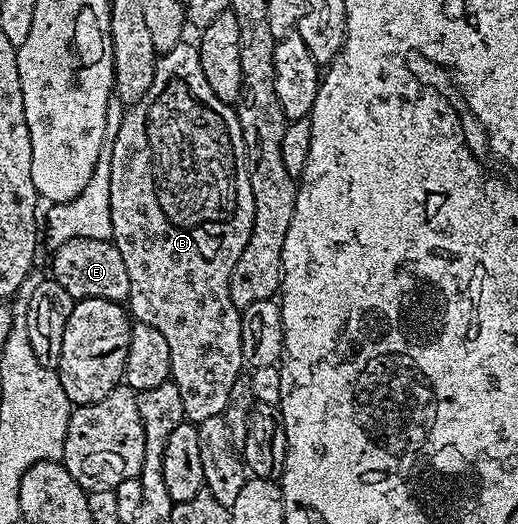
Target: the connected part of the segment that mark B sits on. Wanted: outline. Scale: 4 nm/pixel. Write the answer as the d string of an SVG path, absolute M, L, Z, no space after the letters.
M183 41L172 49L161 52L158 64L152 77L152 85L148 85L148 93L139 103L133 104L130 111L122 119L118 127L118 136L113 136L110 152L112 153L112 169L110 170L110 196L112 197L112 240L116 249L120 249L120 257L124 257L124 269L128 269L130 282L130 298L128 311L137 322L152 325L168 341L168 350L172 353L172 369L170 378L180 389L180 401L184 401L184 413L189 422L197 425L208 417L223 414L228 405L228 393L232 393L232 385L243 374L242 358L242 312L235 307L230 296L230 278L232 269L236 269L236 261L240 261L240 253L244 253L244 245L248 245L248 237L252 233L254 220L254 202L252 201L252 185L248 177L248 165L244 153L244 137L240 133L240 121L237 110L231 104L220 101L204 78L204 69L200 69L200 53L193 42Z

